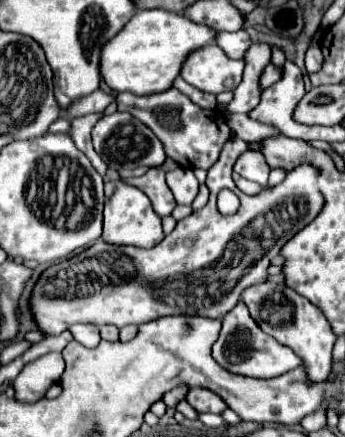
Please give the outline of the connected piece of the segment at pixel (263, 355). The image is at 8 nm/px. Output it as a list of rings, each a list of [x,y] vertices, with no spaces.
[[[239,302],[231,312],[225,314],[219,340],[213,344],[213,358],[227,372],[249,376],[249,378],[275,378],[301,364],[299,358],[287,346],[279,346],[275,338],[259,330],[259,326],[249,316],[249,310],[247,306],[243,306],[243,302]]]

